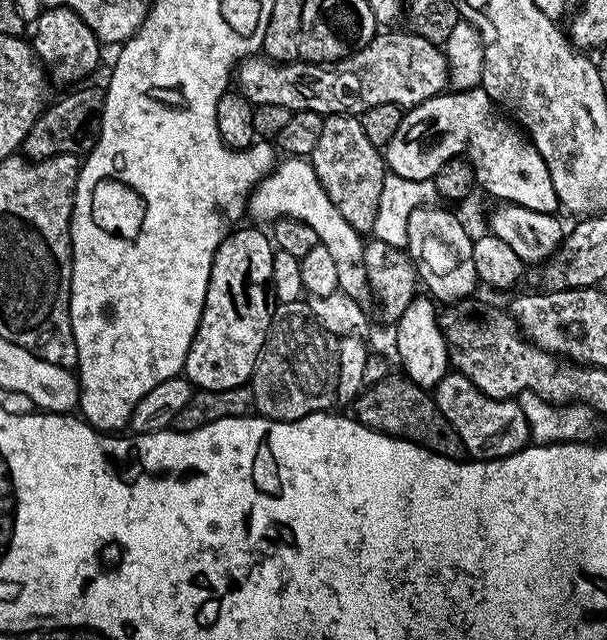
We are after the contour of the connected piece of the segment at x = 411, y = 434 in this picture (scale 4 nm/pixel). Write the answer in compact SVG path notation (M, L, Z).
M388 375L381 382L368 386L357 398L356 409L356 420L369 429L386 433L389 437L400 437L403 441L414 441L424 449L444 457L461 459L466 456L463 439L459 439L455 427L447 423L447 418L443 411L439 411L432 396L407 376Z

